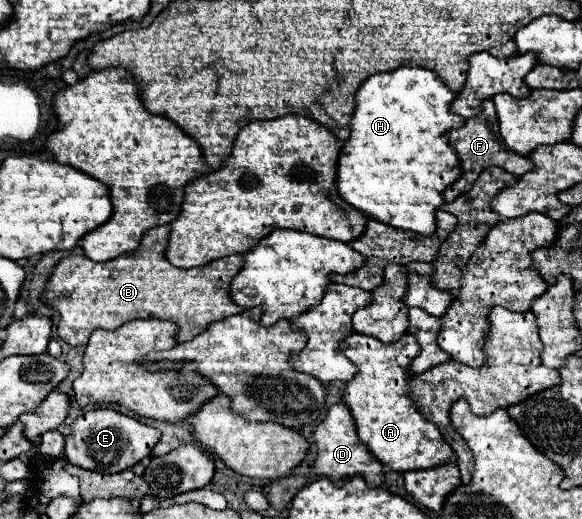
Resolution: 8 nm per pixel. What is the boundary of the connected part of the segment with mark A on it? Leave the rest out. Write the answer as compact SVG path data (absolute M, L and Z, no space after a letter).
M351 334L343 342L343 352L359 368L357 376L345 384L343 402L355 418L361 442L375 454L375 458L379 458L379 462L397 472L427 470L457 462L453 448L443 440L439 428L425 420L409 396L409 380L413 378L409 364L421 352L419 342L411 334L405 334L399 344L383 344L373 336Z

